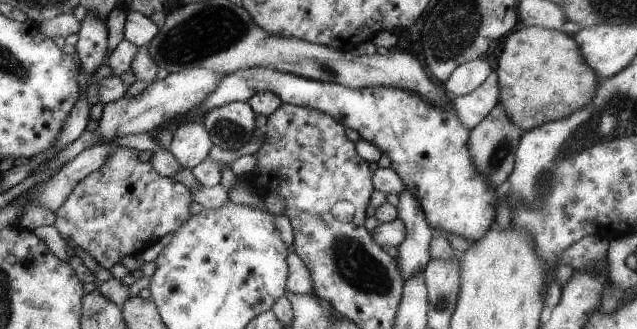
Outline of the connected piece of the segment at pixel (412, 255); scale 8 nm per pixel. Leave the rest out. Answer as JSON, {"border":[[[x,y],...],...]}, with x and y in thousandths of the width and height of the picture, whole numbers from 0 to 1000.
{"border":[[[637,574],[625,593],[623,657],[633,669],[636,720],[623,754],[619,790],[628,839],[637,851],[659,830],[673,793],[672,745],[678,705],[662,650],[656,605]]]}

